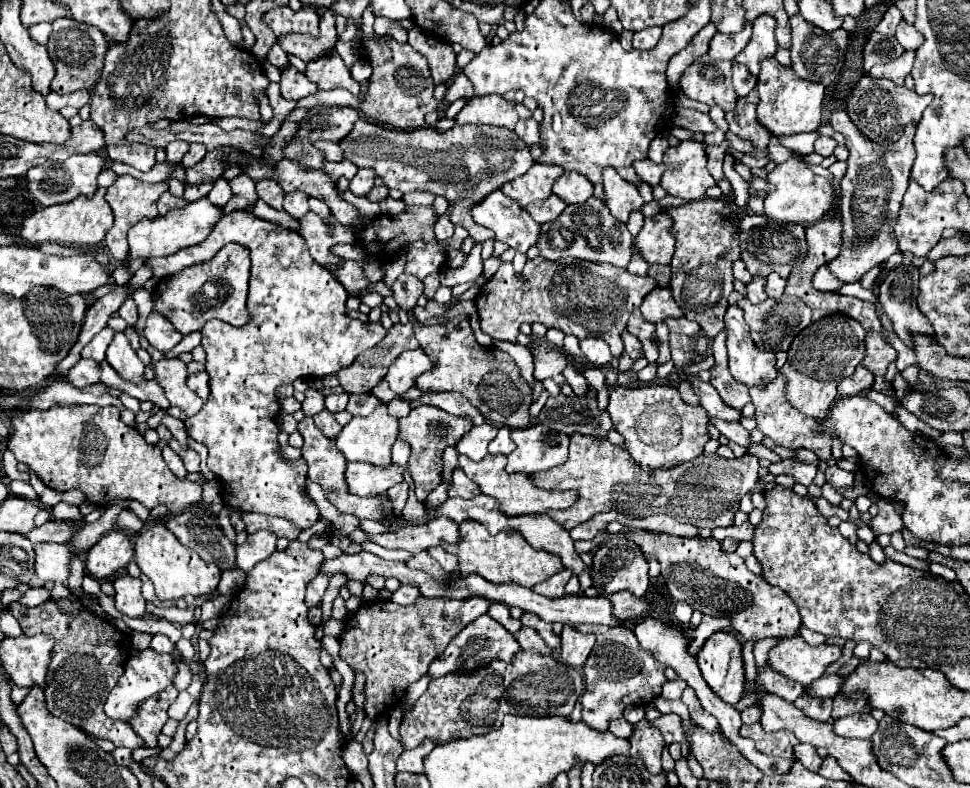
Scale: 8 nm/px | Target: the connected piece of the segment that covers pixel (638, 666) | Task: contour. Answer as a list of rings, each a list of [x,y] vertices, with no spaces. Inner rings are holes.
[[[578,624],[572,626],[578,632],[592,632],[596,636],[596,646],[592,648],[592,654],[588,656],[588,662],[584,664],[584,696],[582,702],[582,720],[590,724],[594,730],[606,732],[608,720],[620,718],[626,706],[646,706],[652,704],[666,682],[664,666],[654,660],[650,652],[644,652],[638,644],[638,638],[630,628],[608,628],[608,626],[590,626]]]

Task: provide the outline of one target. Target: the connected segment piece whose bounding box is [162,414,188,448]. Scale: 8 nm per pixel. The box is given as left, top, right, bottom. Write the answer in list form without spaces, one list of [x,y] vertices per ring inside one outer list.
[[[164,414],[162,416],[162,424],[172,432],[172,436],[186,448],[188,444],[186,444],[186,438],[188,438],[188,432],[186,432],[186,426],[184,426],[184,422],[182,420],[178,420],[178,418],[172,418],[170,414]]]

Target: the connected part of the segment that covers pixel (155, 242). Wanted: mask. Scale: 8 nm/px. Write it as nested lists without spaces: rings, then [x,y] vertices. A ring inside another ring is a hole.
[[[200,198],[198,202],[186,204],[180,210],[170,212],[168,216],[158,216],[156,220],[142,220],[128,232],[128,244],[130,244],[130,258],[152,258],[152,256],[170,256],[182,248],[200,244],[208,238],[216,222],[222,218],[222,208],[208,202],[208,198]]]

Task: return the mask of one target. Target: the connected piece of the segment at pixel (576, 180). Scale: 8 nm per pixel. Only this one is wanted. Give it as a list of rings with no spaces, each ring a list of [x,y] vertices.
[[[566,172],[564,176],[560,176],[554,182],[552,192],[556,196],[560,196],[560,200],[564,200],[566,204],[584,204],[592,196],[594,188],[592,188],[590,180],[584,180],[582,174]]]

